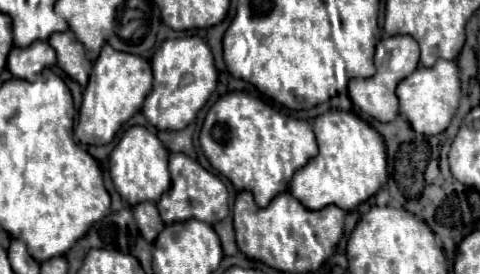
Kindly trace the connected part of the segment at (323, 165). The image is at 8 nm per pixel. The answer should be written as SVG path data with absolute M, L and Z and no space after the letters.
M331 110L313 122L319 154L307 162L291 180L291 194L307 208L321 210L329 204L355 210L388 181L385 142L377 130L351 112Z

